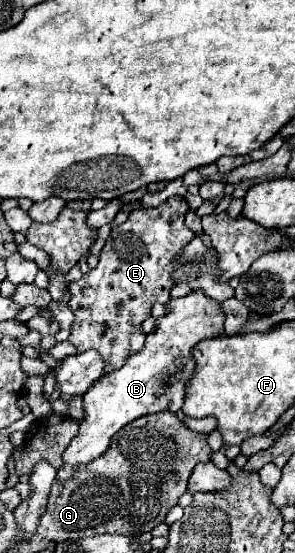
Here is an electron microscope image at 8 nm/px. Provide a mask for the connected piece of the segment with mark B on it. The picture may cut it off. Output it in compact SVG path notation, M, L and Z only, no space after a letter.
M192 291L186 297L168 301L168 313L156 319L156 329L146 335L144 349L126 357L124 367L100 377L88 393L84 393L84 411L86 417L80 423L78 435L70 441L68 449L62 455L62 467L58 469L58 483L68 481L78 465L86 465L98 459L110 445L120 427L132 423L134 419L158 413L172 411L176 413L184 401L184 385L190 379L196 361L192 349L206 337L216 337L224 333L224 311L218 301L206 297L200 291Z

